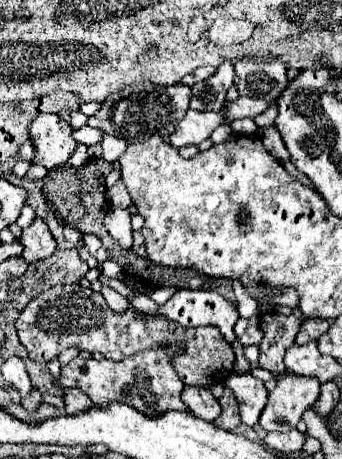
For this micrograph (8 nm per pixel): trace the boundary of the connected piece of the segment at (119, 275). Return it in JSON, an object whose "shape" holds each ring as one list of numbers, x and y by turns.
{"shape":[[111,259,101,265,101,273,103,273,105,277,109,277,109,279,123,279,123,269,121,269,121,265,117,265,117,263,111,261]]}

